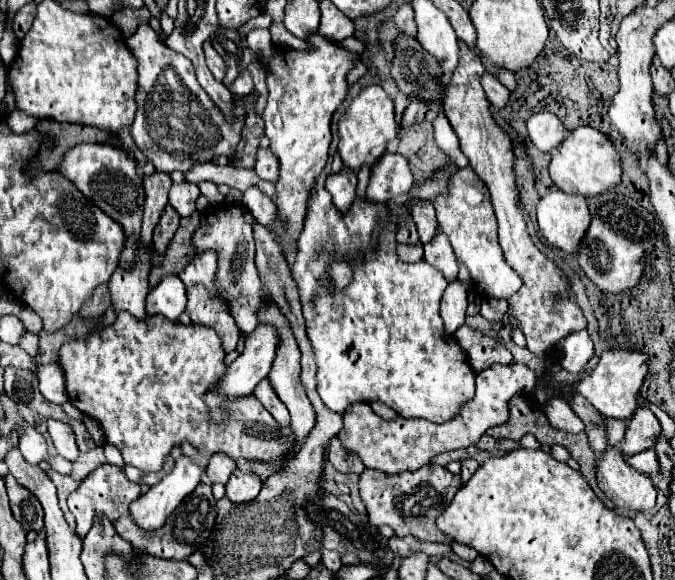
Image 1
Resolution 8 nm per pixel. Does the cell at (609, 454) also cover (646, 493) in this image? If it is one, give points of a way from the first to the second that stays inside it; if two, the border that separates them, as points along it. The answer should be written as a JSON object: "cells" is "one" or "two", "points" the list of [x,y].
{"cells":"one","points":[[628,474],[641,492]]}

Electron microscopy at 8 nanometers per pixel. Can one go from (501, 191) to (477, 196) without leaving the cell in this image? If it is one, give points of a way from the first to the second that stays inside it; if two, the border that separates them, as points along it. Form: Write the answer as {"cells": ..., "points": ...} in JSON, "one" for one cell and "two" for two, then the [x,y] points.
{"cells":"two","points":[[469,164],[480,176],[481,182],[488,186],[498,222],[499,244],[509,266],[514,270]]}

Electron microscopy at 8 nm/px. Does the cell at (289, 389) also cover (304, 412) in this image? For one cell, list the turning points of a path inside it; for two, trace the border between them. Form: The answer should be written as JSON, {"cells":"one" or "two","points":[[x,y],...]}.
{"cells":"one","points":[[294,402]]}

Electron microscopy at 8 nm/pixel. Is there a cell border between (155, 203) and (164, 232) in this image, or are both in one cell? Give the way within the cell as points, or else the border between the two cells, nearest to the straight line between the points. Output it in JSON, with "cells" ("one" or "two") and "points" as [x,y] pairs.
{"cells":"two","points":[[150,245],[150,243],[153,241],[154,229],[156,228],[156,225],[159,223],[160,217],[163,215],[166,205],[169,204]]}

